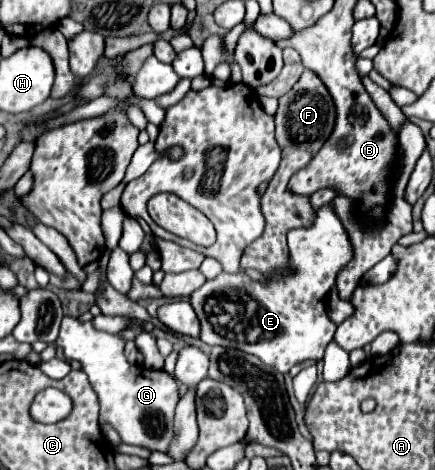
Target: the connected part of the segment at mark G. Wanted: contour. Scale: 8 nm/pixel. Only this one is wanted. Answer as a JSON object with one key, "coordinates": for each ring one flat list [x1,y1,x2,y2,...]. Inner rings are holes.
{"coordinates":[[66,316,60,326,56,346,62,348,66,360,78,360,86,372,100,404,100,424,110,424,126,444,146,446,148,450,166,452,172,440,174,408,178,404,176,380,162,372,132,366,124,356,124,340,116,334,106,334]]}

